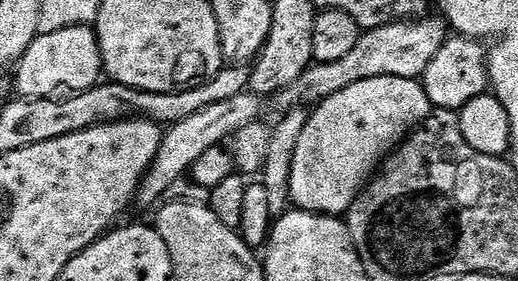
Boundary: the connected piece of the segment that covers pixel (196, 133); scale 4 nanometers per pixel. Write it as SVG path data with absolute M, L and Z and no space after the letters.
M247 89L235 97L227 97L227 101L215 101L215 105L207 105L207 109L199 109L199 113L194 113L192 117L172 124L164 132L159 153L155 153L155 161L151 161L141 188L137 190L136 206L156 208L170 194L175 181L186 178L192 172L195 161L199 161L207 149L222 146L234 132L258 122L262 118L261 103L262 96L254 95Z

